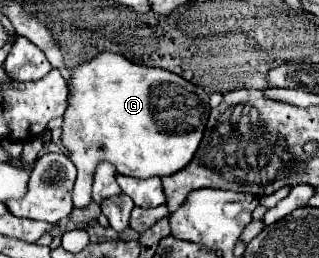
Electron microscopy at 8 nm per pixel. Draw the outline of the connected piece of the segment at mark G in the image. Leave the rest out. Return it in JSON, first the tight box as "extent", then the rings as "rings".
{"extent":[63,52,209,206],"rings":[[[101,52],[71,70],[73,88],[63,122],[63,146],[69,148],[77,168],[73,206],[91,204],[91,184],[97,158],[115,164],[119,174],[133,178],[171,176],[183,170],[199,142],[209,118],[209,94],[181,76],[137,66],[119,54]]]}

